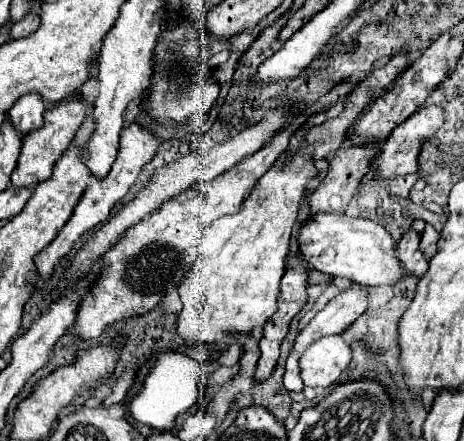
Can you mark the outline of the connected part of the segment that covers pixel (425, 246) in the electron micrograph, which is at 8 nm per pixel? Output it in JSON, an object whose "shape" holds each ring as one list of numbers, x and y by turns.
{"shape":[[425,226,423,234,421,234,421,244,419,244,425,258,429,258,437,252,437,238,439,238,439,232,433,226]]}

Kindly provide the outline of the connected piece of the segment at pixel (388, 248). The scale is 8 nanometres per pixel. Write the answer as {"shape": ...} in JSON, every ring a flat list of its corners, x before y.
{"shape":[[311,214,297,230,297,248,307,264,329,276,343,276,359,284,393,286,405,272,397,260,397,250,391,234,373,220,349,218,345,214]]}

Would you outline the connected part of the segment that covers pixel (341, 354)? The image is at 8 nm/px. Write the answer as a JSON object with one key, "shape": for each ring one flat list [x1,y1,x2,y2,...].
{"shape":[[325,336,301,354,301,380,305,386,329,388,347,370,349,360,351,346,341,336]]}

